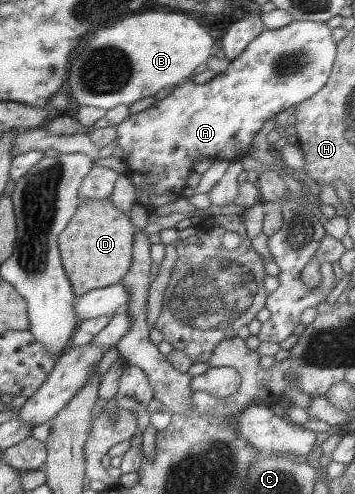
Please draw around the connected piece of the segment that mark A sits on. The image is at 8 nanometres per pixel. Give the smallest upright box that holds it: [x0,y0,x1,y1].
[116,20,337,214]

